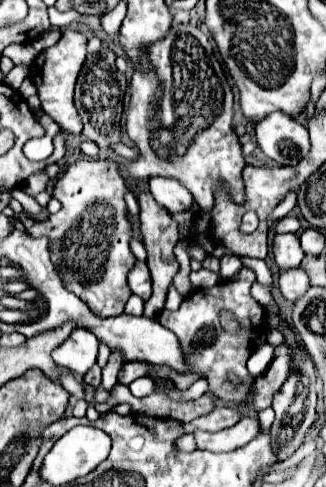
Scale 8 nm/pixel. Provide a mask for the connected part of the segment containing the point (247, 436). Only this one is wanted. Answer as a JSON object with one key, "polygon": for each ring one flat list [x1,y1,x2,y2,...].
{"polygon":[[243,417,237,425,227,427,219,433,195,431,195,439,197,439,197,449,219,453,219,451,233,451,237,447,243,447,259,433,261,433,259,421,255,417]]}

